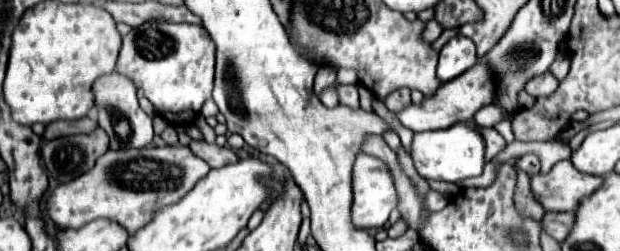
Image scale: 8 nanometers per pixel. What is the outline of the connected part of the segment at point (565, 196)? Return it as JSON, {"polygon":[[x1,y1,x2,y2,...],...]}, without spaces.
{"polygon":[[558,161,548,175,532,175,532,191,546,211,576,211,584,199,598,191,604,177,580,173,570,161]]}

